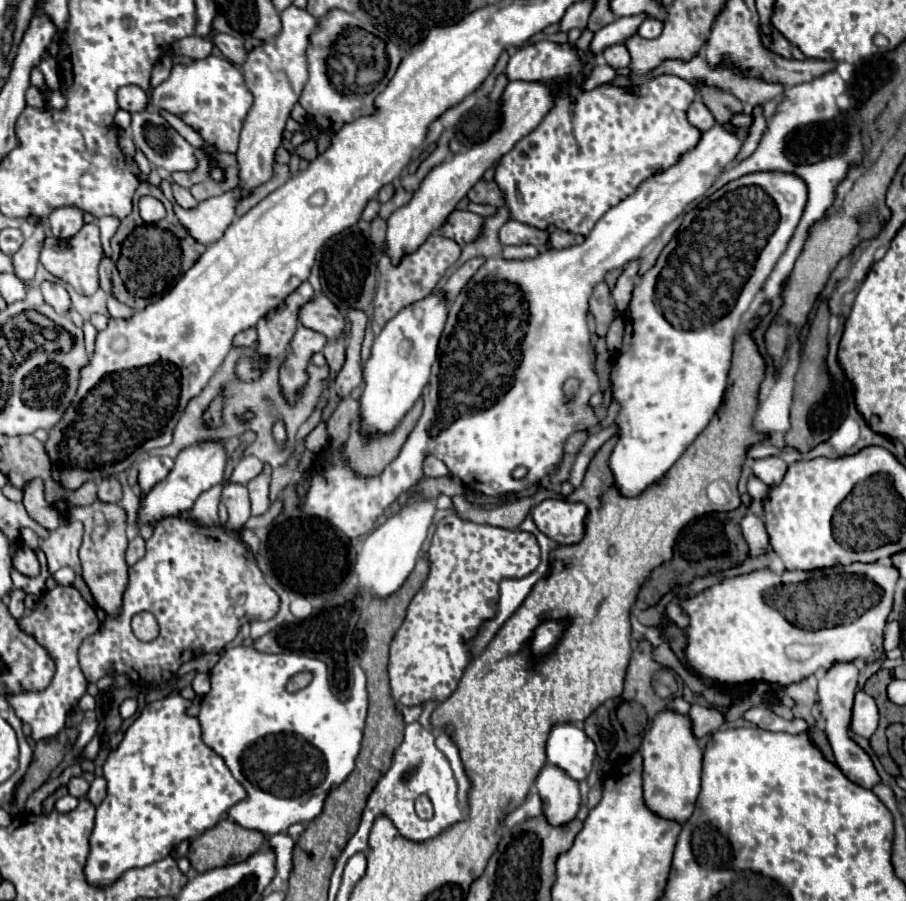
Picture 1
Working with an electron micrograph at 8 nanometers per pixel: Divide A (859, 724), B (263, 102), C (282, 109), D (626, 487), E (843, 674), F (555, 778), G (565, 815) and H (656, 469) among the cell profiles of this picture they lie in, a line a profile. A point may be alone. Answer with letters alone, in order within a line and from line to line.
A
B C
D H
E
F G

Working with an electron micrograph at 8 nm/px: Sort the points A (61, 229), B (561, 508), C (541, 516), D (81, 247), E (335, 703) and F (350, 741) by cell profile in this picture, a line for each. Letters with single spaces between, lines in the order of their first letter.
A
B C
D
E F

